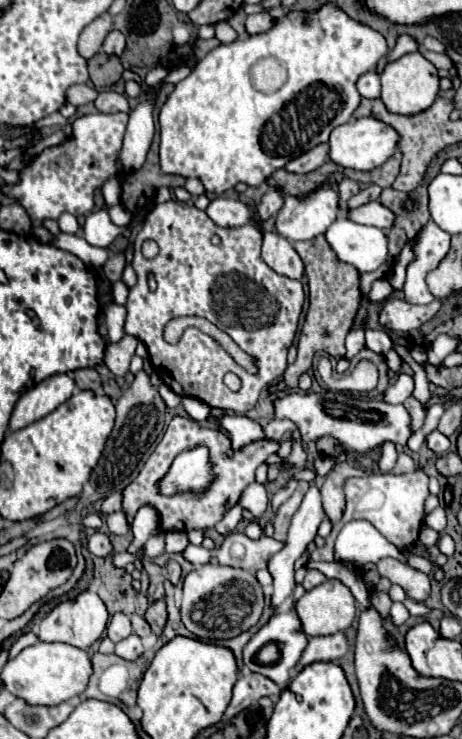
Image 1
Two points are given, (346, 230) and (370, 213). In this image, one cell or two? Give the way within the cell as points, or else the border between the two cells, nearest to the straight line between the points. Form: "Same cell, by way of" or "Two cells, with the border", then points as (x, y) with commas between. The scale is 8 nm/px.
Two cells, with the border (340, 213), (343, 213), (354, 223), (371, 225), (385, 231)

